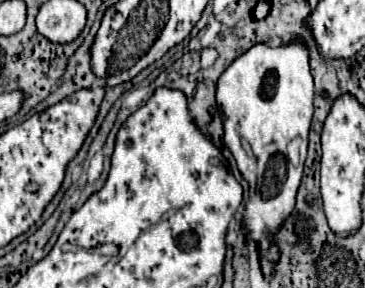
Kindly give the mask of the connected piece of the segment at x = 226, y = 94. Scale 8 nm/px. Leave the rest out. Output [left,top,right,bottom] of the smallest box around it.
[217,38,313,264]

